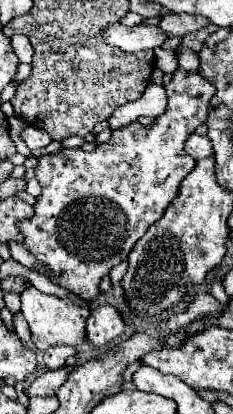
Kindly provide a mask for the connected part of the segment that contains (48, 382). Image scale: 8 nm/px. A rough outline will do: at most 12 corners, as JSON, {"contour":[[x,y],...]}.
{"contour":[[66,368],[38,376],[24,394],[54,396],[68,378]]}

